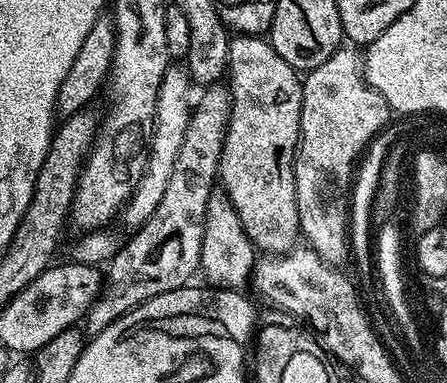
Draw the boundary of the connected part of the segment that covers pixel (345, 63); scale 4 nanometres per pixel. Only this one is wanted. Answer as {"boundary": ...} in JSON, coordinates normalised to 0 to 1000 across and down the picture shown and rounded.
{"boundary":[[[763,125],[734,149],[711,178],[691,185],[678,206],[678,266],[671,285],[671,376],[662,386],[662,426],[658,428],[658,470],[662,473],[662,530],[667,533],[667,574],[671,577],[671,608],[678,629],[696,642],[698,653],[720,668],[740,695],[758,697],[761,684],[781,681],[783,674],[783,603],[779,606],[779,580],[783,582],[783,509],[787,504],[787,478],[796,462],[796,439],[810,410],[810,399],[821,389],[823,376],[857,339],[877,308],[877,285],[864,258],[846,243],[830,222],[814,211],[812,170],[808,144],[799,136],[779,136],[774,125]]]}

